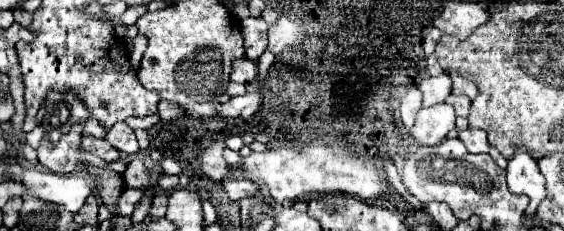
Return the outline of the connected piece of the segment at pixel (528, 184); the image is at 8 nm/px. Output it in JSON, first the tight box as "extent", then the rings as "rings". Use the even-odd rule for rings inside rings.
{"extent":[508,151,544,215],"rings":[[[516,151],[508,161],[508,189],[512,193],[524,193],[530,197],[526,215],[534,215],[538,203],[544,199],[544,175],[540,173],[536,161],[526,151]]]}

